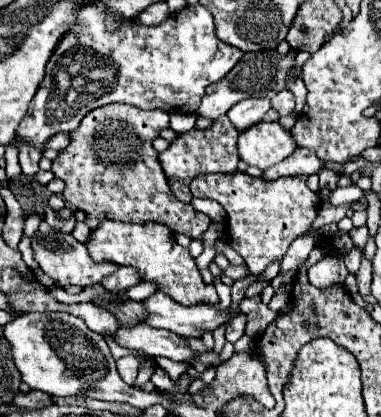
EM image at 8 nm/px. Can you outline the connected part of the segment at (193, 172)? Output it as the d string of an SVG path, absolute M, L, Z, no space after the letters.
M221 116L219 120L215 120L215 124L207 130L189 130L185 134L179 134L165 152L159 154L159 162L161 168L167 176L167 182L173 190L173 194L189 204L191 202L191 192L189 192L189 184L195 176L203 176L209 172L237 172L237 162L239 162L239 154L237 154L237 136L239 132L233 128L233 124L229 122L227 116Z

